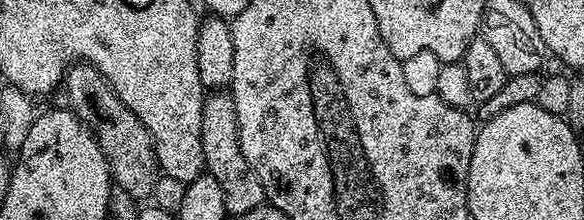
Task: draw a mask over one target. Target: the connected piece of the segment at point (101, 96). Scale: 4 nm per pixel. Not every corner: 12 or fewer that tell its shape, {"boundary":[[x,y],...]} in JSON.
{"boundary":[[93,64],[64,73],[67,107],[94,134],[113,185],[151,197],[152,135]]}

